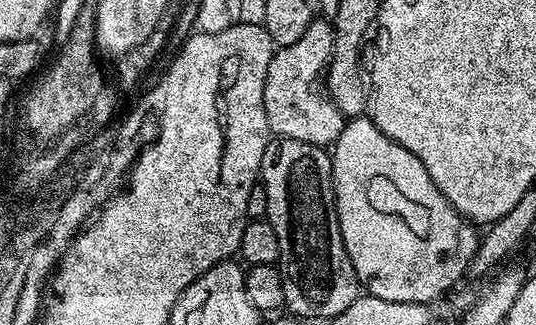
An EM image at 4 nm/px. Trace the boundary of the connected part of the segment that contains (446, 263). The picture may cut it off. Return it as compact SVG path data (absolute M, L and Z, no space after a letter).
M364 115L352 117L344 124L341 135L335 140L330 154L331 178L335 188L335 210L337 211L337 223L341 227L341 239L345 243L345 251L353 263L353 271L357 275L360 286L370 296L393 303L421 303L422 305L435 303L438 302L437 299L442 293L449 292L462 277L464 279L468 276L471 260L478 251L480 230L467 218L461 216L448 203L445 195L441 195L441 191L437 191L437 183L433 183L433 179L429 179L429 171L425 171L425 163L421 163L421 159L417 159L417 155L413 155L413 151L405 151L405 147L401 147L401 143L393 143L393 139L389 139L389 135L385 135L371 122L370 116Z

